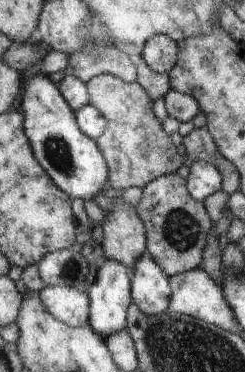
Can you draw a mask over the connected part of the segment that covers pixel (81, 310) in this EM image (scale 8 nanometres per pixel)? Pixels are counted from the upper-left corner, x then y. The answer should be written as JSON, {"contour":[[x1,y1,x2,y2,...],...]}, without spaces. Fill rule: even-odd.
{"contour":[[46,285,39,291,38,297,44,309,62,323,70,327,88,325,90,301,85,291,78,291,74,287]]}

